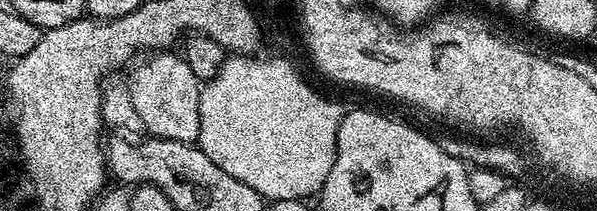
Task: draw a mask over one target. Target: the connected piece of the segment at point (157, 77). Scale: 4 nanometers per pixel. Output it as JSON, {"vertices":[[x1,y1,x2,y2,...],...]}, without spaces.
{"vertices":[[165,52,162,53,160,56,150,57,148,60,145,60,150,60,150,62,143,63,142,66,134,72,133,79,128,79,127,85,129,91,131,92,131,104,135,104,135,112,139,112,139,116,143,120,143,124,145,125,146,131,148,131,148,133,152,135,152,137,166,138,167,140,175,140,176,142,187,142,193,144,196,143,201,136,201,121,199,120,199,100,201,99,202,87,197,81,195,72,191,72,191,68,187,65,187,63,185,63,184,57,182,57,180,53,173,53,177,52]]}

